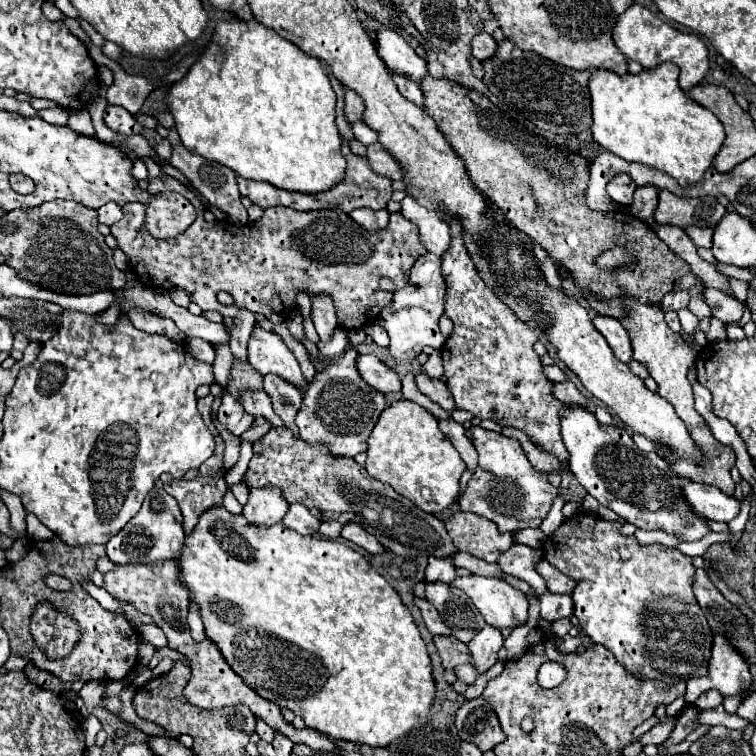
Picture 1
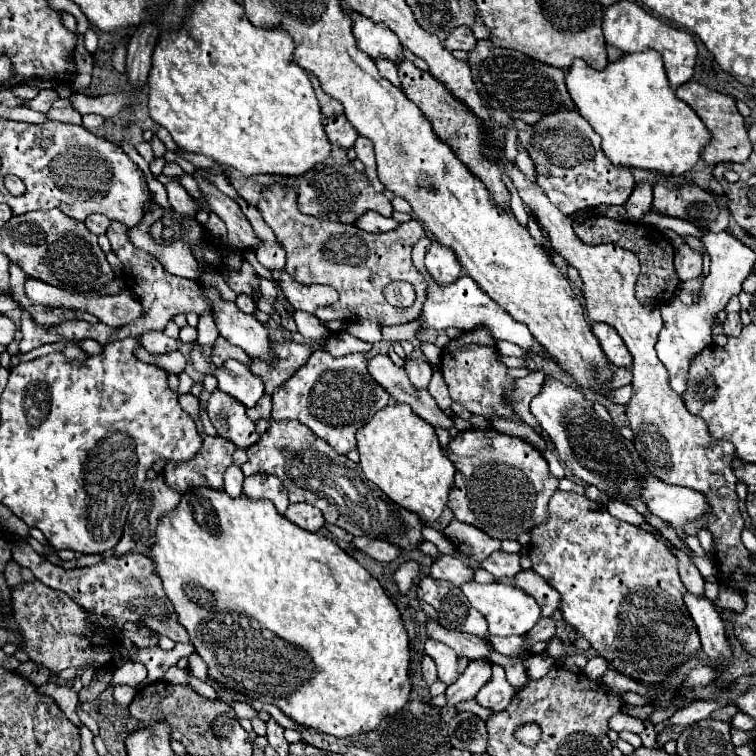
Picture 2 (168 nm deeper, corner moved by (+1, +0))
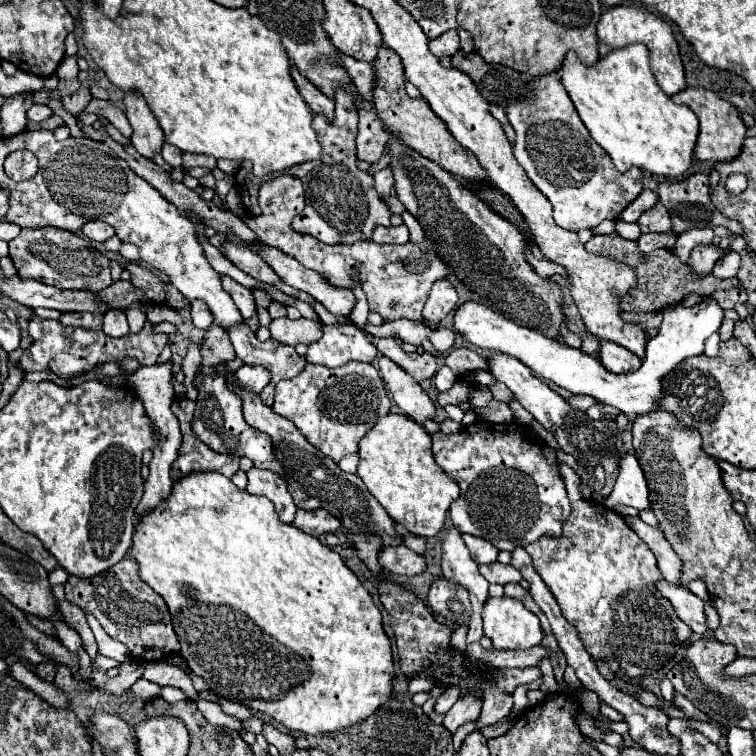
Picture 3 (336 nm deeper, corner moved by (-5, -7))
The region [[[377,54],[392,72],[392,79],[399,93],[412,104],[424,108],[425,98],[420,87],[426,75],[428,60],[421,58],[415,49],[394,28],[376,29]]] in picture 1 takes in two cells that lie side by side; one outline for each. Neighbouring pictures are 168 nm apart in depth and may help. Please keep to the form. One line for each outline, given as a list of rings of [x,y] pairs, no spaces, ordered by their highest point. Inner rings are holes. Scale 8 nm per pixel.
[[[394,28],[376,29],[377,54],[383,59],[392,74],[404,75],[410,81],[421,84],[427,71],[428,60],[421,58],[415,49]]]
[[[392,74],[392,79],[405,99],[412,101],[412,104],[418,105],[419,108],[424,108],[425,98],[420,84],[410,81],[404,75]]]

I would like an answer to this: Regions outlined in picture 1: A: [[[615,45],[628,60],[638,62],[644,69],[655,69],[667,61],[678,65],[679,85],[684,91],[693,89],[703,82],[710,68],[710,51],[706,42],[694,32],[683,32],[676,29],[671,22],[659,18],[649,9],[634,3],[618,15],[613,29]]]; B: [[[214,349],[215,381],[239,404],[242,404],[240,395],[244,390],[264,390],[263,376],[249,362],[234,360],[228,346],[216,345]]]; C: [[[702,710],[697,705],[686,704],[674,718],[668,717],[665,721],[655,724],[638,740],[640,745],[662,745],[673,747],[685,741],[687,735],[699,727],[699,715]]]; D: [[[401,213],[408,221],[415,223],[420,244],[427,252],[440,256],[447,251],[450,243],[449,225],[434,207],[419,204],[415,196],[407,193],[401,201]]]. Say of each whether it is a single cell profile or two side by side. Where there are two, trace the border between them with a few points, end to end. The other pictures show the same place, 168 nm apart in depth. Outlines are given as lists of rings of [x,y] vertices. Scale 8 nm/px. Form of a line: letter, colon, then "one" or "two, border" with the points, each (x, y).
A: one
B: two, border (234, 360), (231, 365), (226, 390)
C: two, border (674, 718), (673, 727), (664, 743)
D: one

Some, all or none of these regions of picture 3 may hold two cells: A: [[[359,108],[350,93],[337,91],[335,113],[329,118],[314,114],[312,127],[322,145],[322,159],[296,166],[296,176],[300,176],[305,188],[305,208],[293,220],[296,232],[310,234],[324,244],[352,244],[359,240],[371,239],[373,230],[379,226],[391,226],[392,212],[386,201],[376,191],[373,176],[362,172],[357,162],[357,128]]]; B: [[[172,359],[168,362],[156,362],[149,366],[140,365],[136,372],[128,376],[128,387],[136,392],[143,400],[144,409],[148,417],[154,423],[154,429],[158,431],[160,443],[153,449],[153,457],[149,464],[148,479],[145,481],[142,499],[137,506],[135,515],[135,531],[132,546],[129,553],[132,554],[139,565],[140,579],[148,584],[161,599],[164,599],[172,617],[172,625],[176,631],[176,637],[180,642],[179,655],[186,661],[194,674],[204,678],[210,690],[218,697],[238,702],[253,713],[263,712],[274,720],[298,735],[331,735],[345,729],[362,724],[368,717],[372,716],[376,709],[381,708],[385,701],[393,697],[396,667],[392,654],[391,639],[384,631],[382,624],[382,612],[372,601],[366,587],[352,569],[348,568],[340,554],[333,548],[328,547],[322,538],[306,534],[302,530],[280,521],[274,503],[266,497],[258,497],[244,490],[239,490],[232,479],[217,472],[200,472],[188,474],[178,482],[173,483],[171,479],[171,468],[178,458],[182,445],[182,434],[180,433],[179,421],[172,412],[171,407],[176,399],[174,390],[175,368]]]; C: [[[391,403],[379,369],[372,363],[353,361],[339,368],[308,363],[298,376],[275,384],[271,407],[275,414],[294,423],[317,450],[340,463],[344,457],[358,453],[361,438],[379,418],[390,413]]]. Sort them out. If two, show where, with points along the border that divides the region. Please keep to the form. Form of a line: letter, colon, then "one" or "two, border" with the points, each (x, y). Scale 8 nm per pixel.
A: one
B: two, border (173, 483), (170, 493), (136, 522)
C: one

